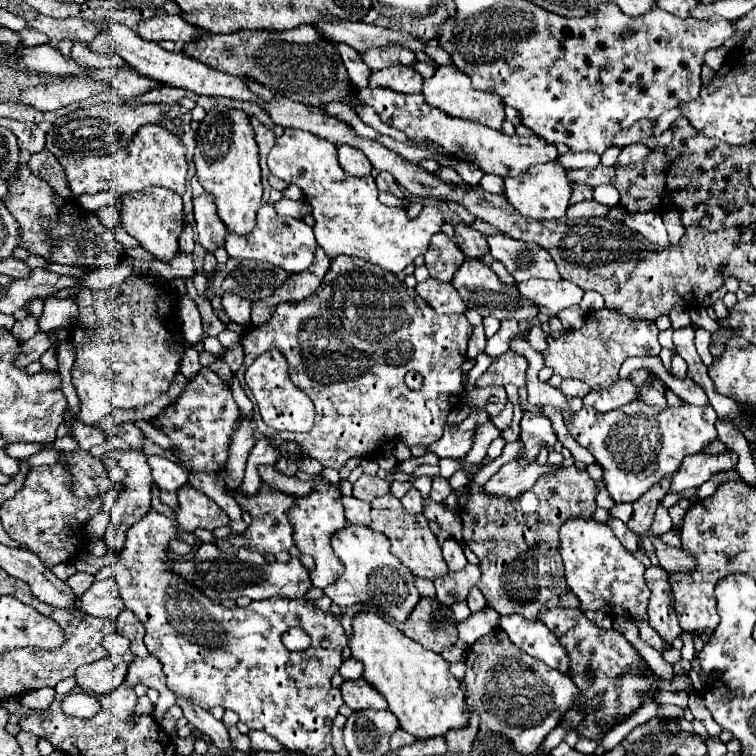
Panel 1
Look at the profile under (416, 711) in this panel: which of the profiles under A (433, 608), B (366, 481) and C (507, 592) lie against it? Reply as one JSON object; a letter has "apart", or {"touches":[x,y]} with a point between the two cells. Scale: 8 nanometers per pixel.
{"A":{"touches":[419,643]},"B":"apart","C":"apart"}

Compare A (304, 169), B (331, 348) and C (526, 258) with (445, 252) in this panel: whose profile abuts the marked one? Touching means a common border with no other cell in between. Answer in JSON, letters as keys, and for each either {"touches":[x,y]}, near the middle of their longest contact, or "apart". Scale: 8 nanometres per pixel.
{"A":{"touches":[429,241]},"B":"apart","C":"apart"}

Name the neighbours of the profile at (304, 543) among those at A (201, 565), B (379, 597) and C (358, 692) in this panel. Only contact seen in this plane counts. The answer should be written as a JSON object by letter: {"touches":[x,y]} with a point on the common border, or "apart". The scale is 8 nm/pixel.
{"A":{"touches":[310,579]},"B":{"touches":[337,556]},"C":"apart"}

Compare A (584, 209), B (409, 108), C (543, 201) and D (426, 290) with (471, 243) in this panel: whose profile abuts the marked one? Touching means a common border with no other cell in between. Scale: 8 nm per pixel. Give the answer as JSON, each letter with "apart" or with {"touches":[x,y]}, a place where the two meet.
{"A":"apart","B":"apart","C":"apart","D":"apart"}

